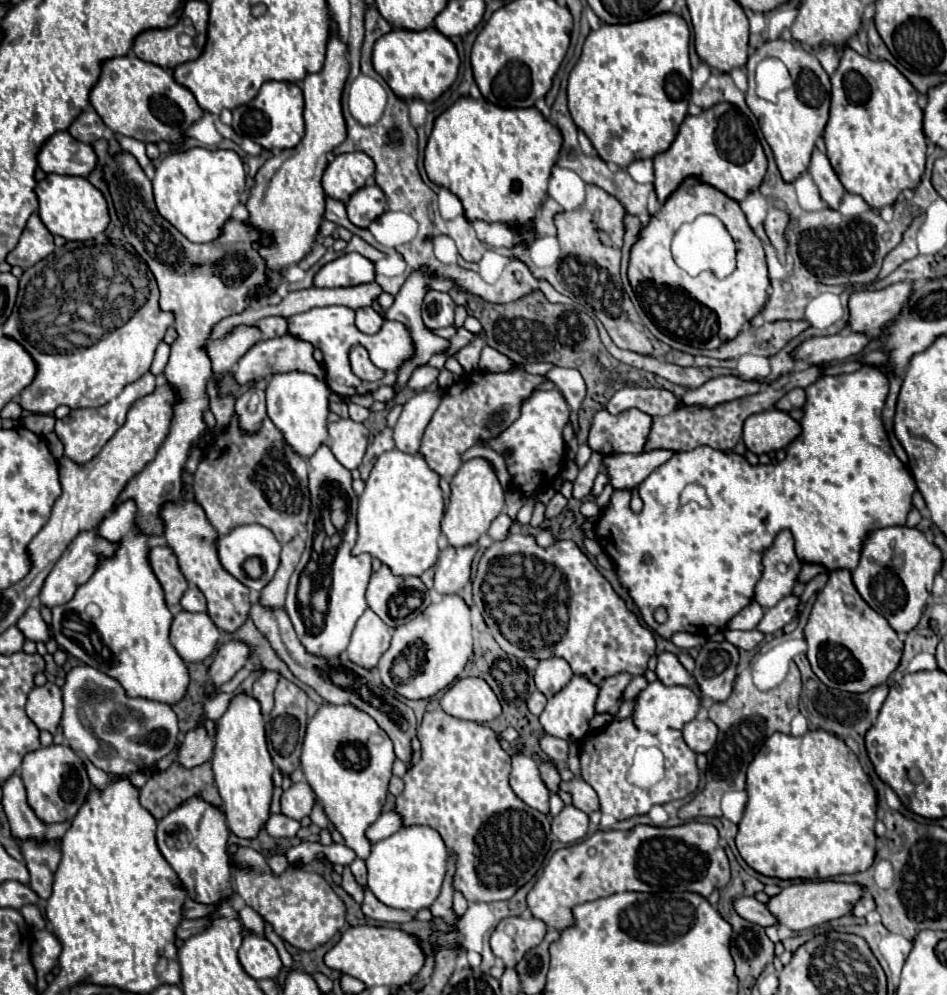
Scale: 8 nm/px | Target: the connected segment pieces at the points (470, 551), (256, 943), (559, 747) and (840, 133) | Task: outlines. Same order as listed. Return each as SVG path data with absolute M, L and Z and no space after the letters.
M446 547L436 563L434 575L434 589L440 595L446 593L460 593L464 585L470 581L470 567L476 547Z
M246 935L242 941L242 947L238 949L238 959L244 967L244 971L258 979L274 979L280 969L282 969L282 961L278 957L278 951L274 949L274 945L258 935Z
M544 735L542 741L540 741L540 747L542 751L558 765L564 765L568 761L568 743L562 741L562 739L556 739L556 737L550 737L550 735Z
M846 47L842 51L840 67L832 75L830 119L824 129L824 143L830 165L848 193L860 195L870 209L880 211L886 205L894 205L902 191L916 189L920 185L926 167L926 135L922 131L918 91L888 61L870 61Z

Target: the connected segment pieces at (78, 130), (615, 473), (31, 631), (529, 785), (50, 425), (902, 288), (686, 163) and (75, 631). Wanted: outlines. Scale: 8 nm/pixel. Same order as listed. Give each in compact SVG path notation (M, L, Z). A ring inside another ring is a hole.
M88 107L72 125L70 125L70 135L78 141L84 141L84 143L94 143L98 139L104 137L104 131L106 131L106 125L104 121L98 117L98 113Z
M652 449L646 453L638 455L610 455L604 457L604 463L608 465L608 475L614 485L614 489L632 489L631 509L634 512L640 512L643 503L640 499L637 488L656 467L666 463L674 455L672 449Z
M30 607L20 619L18 619L18 629L24 633L26 639L32 639L32 641L48 641L50 633L48 633L48 627L44 623L44 619L40 617L40 611Z
M514 753L512 755L512 773L510 773L512 791L532 809L538 809L548 815L548 799L550 793L546 785L540 781L538 765L532 757Z
M28 415L22 419L22 425L28 431L42 435L42 437L46 437L48 433L54 431L54 423L56 423L56 417L52 417L52 415Z
M908 281L894 283L880 291L856 291L850 295L850 323L848 327L858 333L874 335L886 327L898 313L902 305L910 301L914 285Z
M718 103L696 117L688 115L670 149L654 157L654 189L658 203L666 201L686 181L686 177L694 177L740 203L754 189L760 189L764 175L766 155L752 123L730 103Z
M126 501L120 507L116 507L114 513L110 513L102 519L102 523L98 525L98 533L104 539L118 541L120 547L112 559L102 559L98 571L88 579L88 583L78 587L76 595L68 603L52 607L52 629L54 629L54 637L56 637L58 645L62 645L70 655L80 659L82 663L116 679L126 689L128 697L144 697L150 701L174 705L178 701L182 701L182 697L186 695L188 669L168 639L172 613L168 611L168 607L164 603L164 591L148 563L148 537L144 537L136 531L134 515L136 515L136 503ZM90 603L100 607L98 617L86 615L86 607Z

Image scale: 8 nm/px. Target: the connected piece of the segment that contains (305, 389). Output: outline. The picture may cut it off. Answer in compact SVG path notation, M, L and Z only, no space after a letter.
M282 373L274 375L266 387L266 407L268 417L282 433L286 445L294 449L300 457L308 459L314 455L318 445L326 443L326 417L328 417L328 395L330 389L324 381L308 373Z

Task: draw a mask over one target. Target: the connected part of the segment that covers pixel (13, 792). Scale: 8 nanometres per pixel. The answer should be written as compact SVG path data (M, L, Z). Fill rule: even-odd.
M18 775L10 777L2 789L4 789L4 797L2 797L4 813L10 823L12 839L16 843L26 841L26 837L58 837L58 841L62 839L70 823L52 823L52 825L42 823L30 809L26 801L26 789Z

